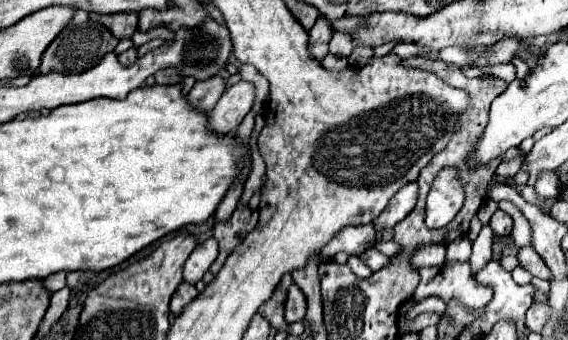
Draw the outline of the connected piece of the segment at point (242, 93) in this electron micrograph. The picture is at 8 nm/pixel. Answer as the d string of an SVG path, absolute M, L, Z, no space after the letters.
M239 81L235 85L231 85L221 95L217 105L207 113L209 131L213 135L233 133L239 127L239 123L243 121L243 117L251 111L253 99L255 99L255 89L251 83Z

